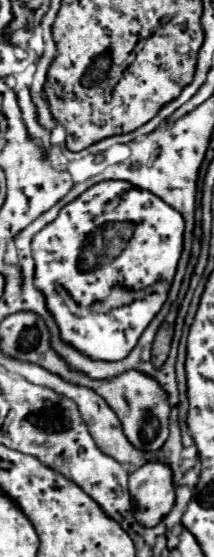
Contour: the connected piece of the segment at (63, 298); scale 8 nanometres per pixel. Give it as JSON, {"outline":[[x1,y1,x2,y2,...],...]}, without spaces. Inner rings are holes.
{"outline":[[101,181,79,199,67,203,57,219,45,225,31,241,31,251,35,255,35,285,45,295,45,305,49,305,49,313,55,317,61,341,95,361,125,359,137,345,141,333,149,327,149,321,153,321,167,301,183,251,183,227,185,221,173,207,151,191,133,187,127,181],[117,285,137,291,145,289,145,299,113,311,85,315,83,309,105,301]]}

